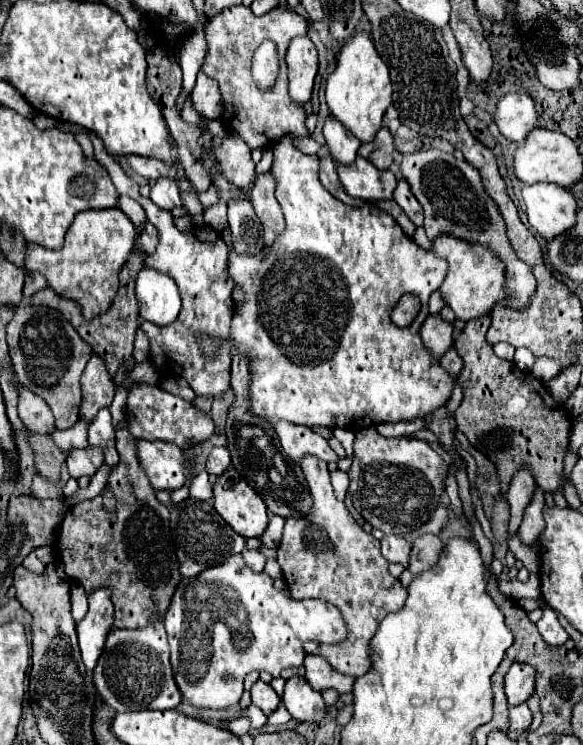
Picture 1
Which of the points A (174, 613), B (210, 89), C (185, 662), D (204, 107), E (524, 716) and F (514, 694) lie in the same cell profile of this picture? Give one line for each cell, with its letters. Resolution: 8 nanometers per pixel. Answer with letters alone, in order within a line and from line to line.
A C
B D
E
F

